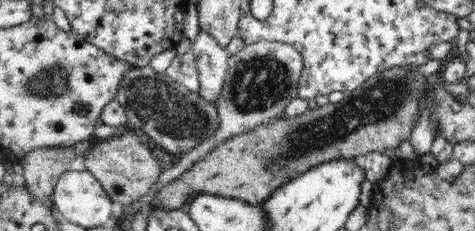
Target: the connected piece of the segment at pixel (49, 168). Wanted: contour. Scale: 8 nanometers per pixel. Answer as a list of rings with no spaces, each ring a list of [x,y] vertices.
[[[48,146],[27,152],[23,168],[30,193],[49,204],[58,178],[69,170],[74,156],[73,146]]]

